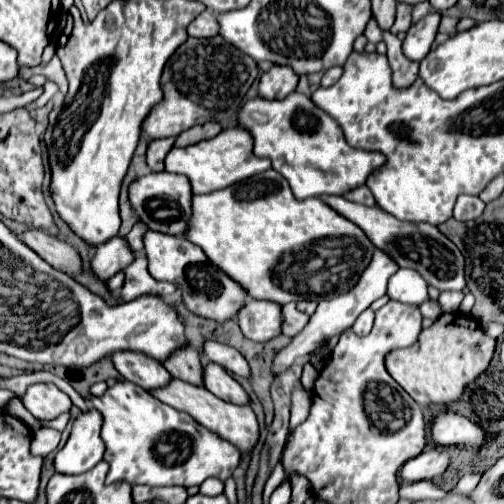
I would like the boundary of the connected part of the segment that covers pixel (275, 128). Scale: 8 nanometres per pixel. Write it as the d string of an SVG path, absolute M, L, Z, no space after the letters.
M296 90L282 100L256 96L240 108L236 120L240 128L252 134L254 154L258 158L270 158L272 168L288 180L298 200L320 194L342 196L348 188L364 184L368 174L384 164L384 156L378 152L350 148L336 120Z

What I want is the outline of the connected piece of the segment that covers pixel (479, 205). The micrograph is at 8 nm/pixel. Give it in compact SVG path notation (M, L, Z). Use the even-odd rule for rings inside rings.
M460 194L454 206L454 218L460 222L468 222L474 220L482 214L486 204L480 200L478 196L470 196L470 194Z

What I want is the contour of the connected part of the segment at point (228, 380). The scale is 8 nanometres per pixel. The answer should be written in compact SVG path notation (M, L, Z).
M212 362L204 364L202 382L204 382L204 388L208 388L214 396L226 402L248 404L248 394L244 392L244 388L218 364L212 364Z

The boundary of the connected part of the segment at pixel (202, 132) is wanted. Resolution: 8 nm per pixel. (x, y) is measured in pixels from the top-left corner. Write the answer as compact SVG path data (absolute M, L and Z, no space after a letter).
M206 122L206 124L192 126L192 128L184 130L184 132L176 138L174 146L184 148L184 146L190 146L190 144L198 144L198 142L202 142L202 140L214 138L220 130L222 130L222 128L220 128L220 124L218 124L218 122Z

